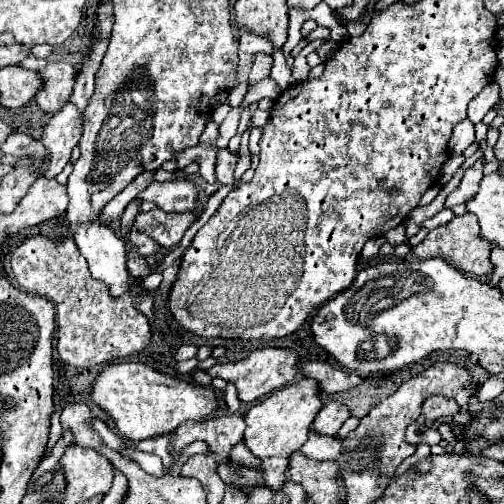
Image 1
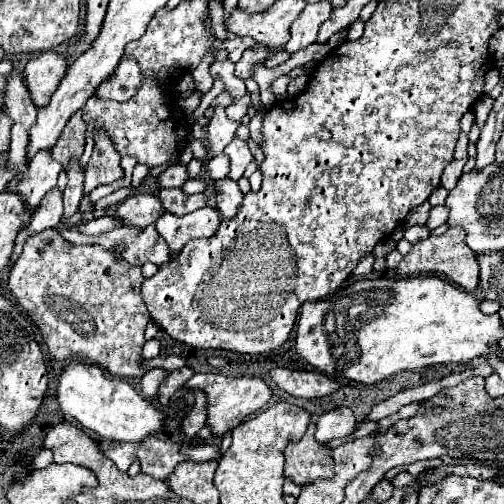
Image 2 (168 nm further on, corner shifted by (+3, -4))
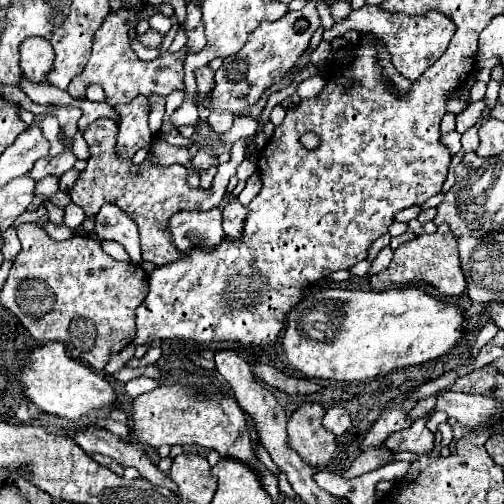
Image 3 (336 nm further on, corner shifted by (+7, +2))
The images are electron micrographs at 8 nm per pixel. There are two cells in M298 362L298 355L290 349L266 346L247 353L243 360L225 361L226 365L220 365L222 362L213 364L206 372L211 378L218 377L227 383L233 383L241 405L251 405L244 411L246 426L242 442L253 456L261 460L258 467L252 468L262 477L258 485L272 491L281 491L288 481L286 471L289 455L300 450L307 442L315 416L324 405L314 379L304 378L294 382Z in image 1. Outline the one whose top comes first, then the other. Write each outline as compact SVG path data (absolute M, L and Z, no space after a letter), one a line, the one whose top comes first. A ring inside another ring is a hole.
M266 346L247 353L243 360L225 361L226 365L220 365L222 362L213 364L206 373L211 378L218 377L227 383L233 383L237 389L237 397L239 397L241 405L252 405L269 396L272 391L294 382L298 373L298 362L300 362L298 355L292 353L290 349Z
M304 378L272 391L269 396L245 409L246 426L242 442L253 453L253 456L261 460L258 467L252 468L262 477L258 485L268 487L272 491L281 491L284 483L288 481L286 471L288 470L289 455L293 451L300 450L307 442L315 416L323 405L324 402L322 402L316 381Z

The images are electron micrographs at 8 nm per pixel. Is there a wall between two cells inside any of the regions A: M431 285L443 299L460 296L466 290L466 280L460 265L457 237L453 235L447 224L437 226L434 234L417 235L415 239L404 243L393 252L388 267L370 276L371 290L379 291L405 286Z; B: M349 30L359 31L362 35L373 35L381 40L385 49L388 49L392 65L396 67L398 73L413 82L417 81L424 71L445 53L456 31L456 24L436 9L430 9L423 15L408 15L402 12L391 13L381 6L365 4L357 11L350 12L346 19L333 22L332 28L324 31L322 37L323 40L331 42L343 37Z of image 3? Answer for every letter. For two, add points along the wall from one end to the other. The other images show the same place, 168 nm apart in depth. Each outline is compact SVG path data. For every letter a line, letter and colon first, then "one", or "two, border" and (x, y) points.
A: one
B: one

